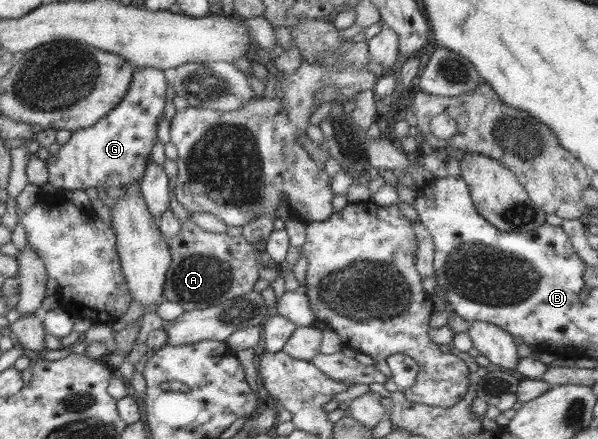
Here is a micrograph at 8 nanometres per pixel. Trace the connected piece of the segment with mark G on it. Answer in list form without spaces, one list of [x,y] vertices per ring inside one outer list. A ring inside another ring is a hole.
[[[137,66],[131,74],[127,92],[121,102],[111,108],[95,124],[71,131],[70,137],[55,153],[49,153],[45,168],[48,183],[63,190],[133,184],[143,176],[150,160],[151,146],[156,141],[157,122],[165,106],[168,75],[153,67]]]

